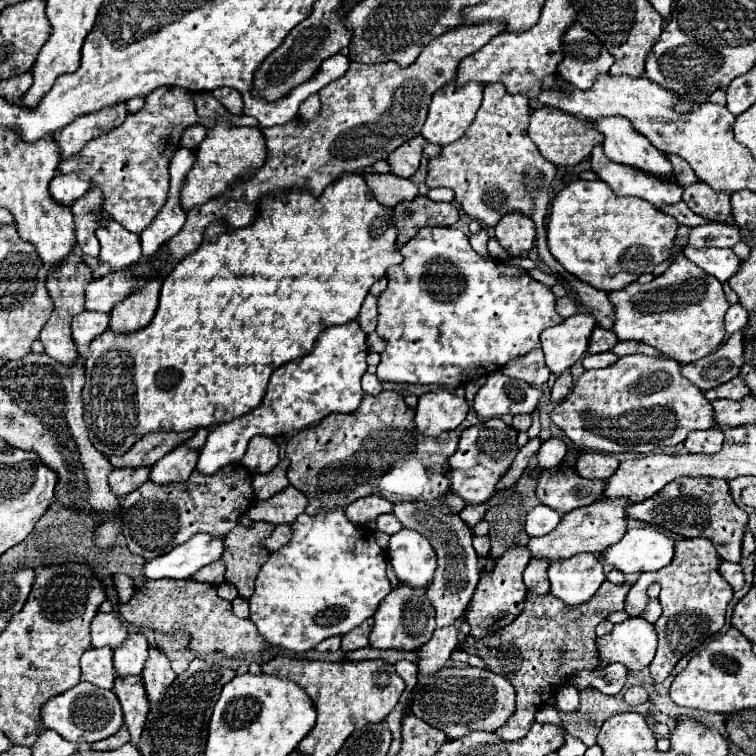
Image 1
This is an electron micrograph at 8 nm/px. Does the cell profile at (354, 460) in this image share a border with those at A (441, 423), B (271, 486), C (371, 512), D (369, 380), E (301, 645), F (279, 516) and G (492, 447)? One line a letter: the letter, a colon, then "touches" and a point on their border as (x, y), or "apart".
A: touches (423, 433)
B: touches (287, 469)
C: touches (371, 495)
D: touches (373, 394)
E: touches (324, 508)
F: touches (302, 493)
G: touches (448, 464)

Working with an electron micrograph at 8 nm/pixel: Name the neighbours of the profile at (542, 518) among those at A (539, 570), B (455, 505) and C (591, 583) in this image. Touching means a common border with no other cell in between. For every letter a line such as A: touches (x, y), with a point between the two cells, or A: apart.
A: apart
B: apart
C: apart

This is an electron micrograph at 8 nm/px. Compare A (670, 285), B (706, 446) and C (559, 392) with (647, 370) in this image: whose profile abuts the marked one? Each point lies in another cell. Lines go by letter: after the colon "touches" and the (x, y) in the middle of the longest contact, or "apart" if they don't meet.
A: touches (675, 360)
B: touches (698, 429)
C: touches (567, 395)

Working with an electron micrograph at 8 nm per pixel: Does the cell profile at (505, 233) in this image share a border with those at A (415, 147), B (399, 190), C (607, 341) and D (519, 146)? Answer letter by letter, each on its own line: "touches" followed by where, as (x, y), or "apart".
A: apart
B: apart
C: apart
D: touches (524, 215)

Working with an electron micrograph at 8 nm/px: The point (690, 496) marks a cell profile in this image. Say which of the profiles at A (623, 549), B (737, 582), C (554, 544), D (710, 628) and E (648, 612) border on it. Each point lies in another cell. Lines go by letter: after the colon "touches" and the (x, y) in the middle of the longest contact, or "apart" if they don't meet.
A: touches (658, 528)
B: touches (730, 561)
C: touches (627, 509)
D: touches (710, 541)
E: apart

